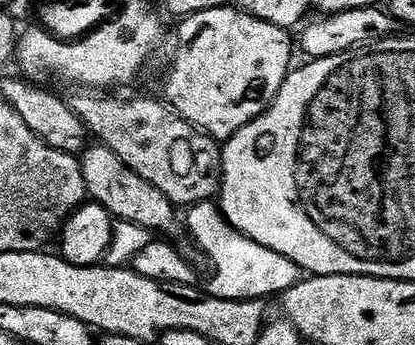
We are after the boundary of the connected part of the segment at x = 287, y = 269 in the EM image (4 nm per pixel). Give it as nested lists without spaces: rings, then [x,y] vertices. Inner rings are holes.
[[[215,200],[187,206],[186,213],[189,235],[216,268],[212,282],[206,285],[211,297],[227,301],[264,301],[268,297],[279,298],[301,281],[302,271],[294,259],[286,259],[286,255],[278,255],[278,251],[270,251],[270,247],[262,247],[262,243],[254,243],[254,239],[242,235],[242,231],[225,219]]]

